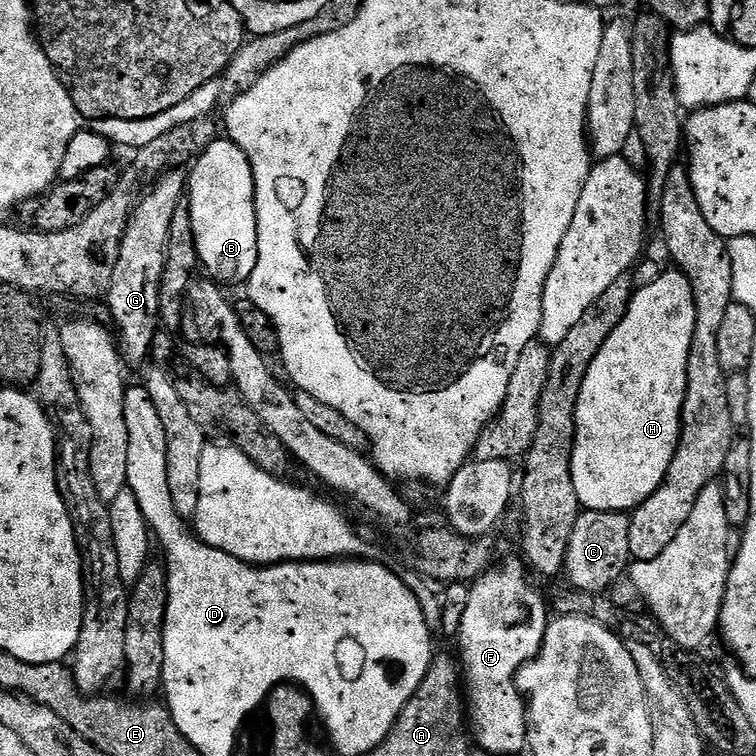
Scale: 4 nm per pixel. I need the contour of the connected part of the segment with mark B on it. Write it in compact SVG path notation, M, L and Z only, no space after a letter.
M227 138L209 139L202 151L195 157L186 180L186 199L189 204L196 254L209 277L221 286L227 284L247 285L254 274L254 266L258 266L258 226L256 225L256 187L254 174L246 154L235 142Z

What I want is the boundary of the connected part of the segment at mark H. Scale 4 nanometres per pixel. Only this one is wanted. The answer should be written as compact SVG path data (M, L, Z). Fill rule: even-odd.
M678 270L661 271L656 282L635 289L630 306L614 334L590 362L576 403L576 445L572 448L572 481L581 505L588 510L635 510L664 481L680 441L680 415L686 394L690 342L696 307L686 277Z

